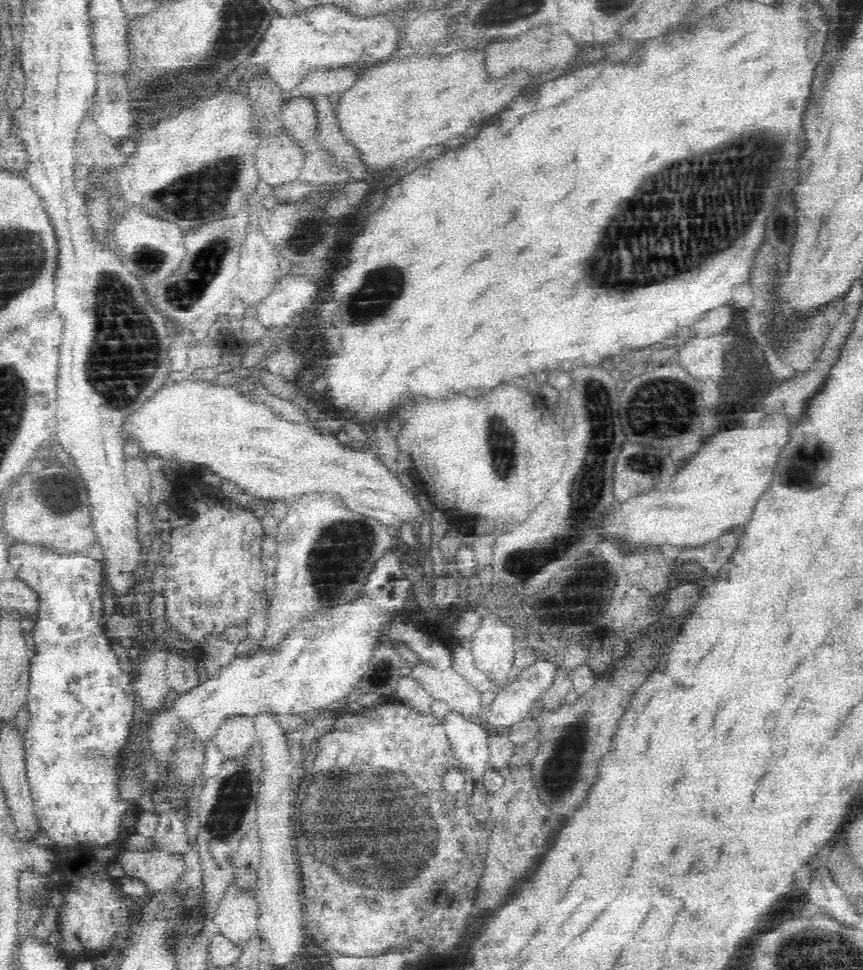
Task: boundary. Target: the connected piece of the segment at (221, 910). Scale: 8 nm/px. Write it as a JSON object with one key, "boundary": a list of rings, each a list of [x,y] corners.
{"boundary":[[[233,882],[218,905],[214,924],[222,935],[243,948],[245,942],[257,934],[257,902],[254,889],[252,887],[242,888]]]}

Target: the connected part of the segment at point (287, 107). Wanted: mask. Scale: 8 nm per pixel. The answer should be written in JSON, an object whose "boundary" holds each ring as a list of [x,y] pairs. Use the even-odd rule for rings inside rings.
{"boundary":[[[295,98],[281,104],[279,118],[293,139],[311,145],[317,137],[316,116],[318,113],[310,98]]]}

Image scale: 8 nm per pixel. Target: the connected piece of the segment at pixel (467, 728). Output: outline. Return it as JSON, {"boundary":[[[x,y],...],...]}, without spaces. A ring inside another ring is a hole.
{"boundary":[[[441,711],[441,716],[452,756],[472,781],[482,781],[489,767],[490,732],[477,719],[466,719],[456,712]]]}

